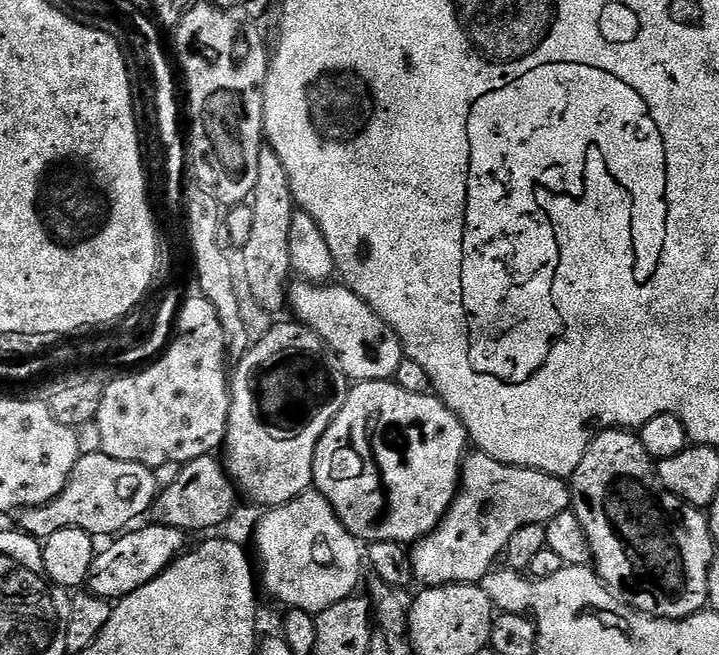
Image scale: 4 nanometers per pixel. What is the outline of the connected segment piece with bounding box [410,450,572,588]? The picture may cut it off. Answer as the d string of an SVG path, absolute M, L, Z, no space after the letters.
M476 450L465 459L462 465L460 474L460 491L457 492L454 502L450 506L450 510L442 518L442 522L430 533L429 536L422 536L416 541L414 547L411 549L410 559L412 561L412 575L418 581L421 580L421 585L438 588L442 584L480 584L484 577L489 572L493 571L496 559L503 557L508 550L508 543L510 538L514 538L514 534L518 534L518 530L522 530L522 526L527 524L549 524L554 518L558 518L558 514L569 511L572 506L572 490L571 487L561 477L551 476L545 472L539 472L533 468L516 468L512 464L503 464L498 462L494 457L487 456L485 452Z

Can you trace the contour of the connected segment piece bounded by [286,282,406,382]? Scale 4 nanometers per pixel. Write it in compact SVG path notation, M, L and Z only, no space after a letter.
M336 282L294 284L291 285L286 300L290 308L292 304L296 311L295 319L320 335L345 377L356 382L392 380L395 377L398 366L406 358L404 347L400 345L400 339L394 334L394 330L386 326L386 322L382 322L382 318L378 318L378 314L374 314L374 310L370 310L370 306L362 302L362 298L358 298L358 294Z

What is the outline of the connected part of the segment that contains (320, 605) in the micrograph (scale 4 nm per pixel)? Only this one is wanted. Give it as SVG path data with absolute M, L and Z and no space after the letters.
M309 490L288 504L265 511L256 524L256 552L260 555L258 568L262 573L262 588L277 596L288 608L319 614L338 602L349 599L360 584L361 541L350 535L336 512L321 492Z

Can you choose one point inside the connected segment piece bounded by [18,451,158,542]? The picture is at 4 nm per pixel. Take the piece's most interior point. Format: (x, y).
(104, 496)

